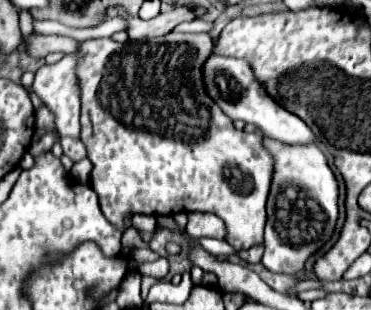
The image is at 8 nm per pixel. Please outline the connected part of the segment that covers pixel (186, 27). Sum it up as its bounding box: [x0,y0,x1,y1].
[173,20,214,33]

